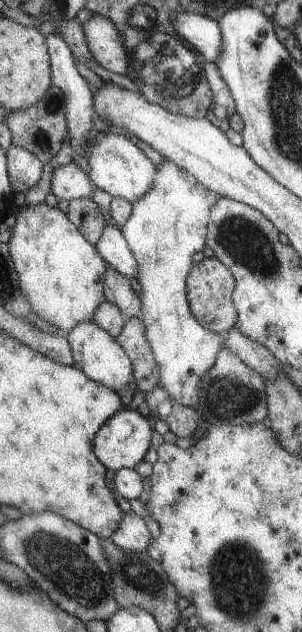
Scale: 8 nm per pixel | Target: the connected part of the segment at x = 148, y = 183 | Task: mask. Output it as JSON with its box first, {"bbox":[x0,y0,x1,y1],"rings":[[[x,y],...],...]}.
{"bbox":[88,132,155,203],"rings":[[[100,132],[88,150],[89,176],[95,188],[106,191],[113,198],[124,198],[130,203],[144,198],[154,186],[155,165],[126,135]]]}

